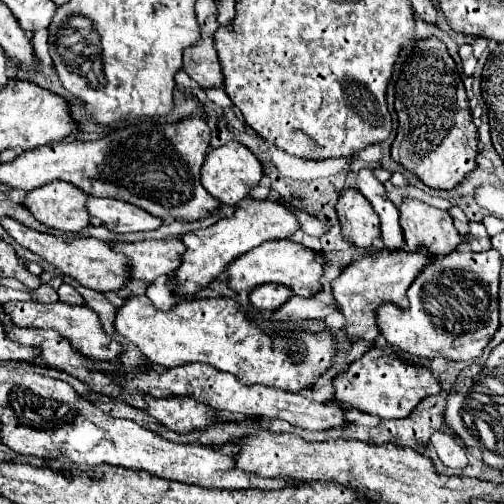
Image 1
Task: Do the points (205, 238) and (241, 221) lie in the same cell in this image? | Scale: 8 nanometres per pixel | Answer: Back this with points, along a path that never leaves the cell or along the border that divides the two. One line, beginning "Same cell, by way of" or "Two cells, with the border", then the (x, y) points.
Same cell, by way of (208, 242)

